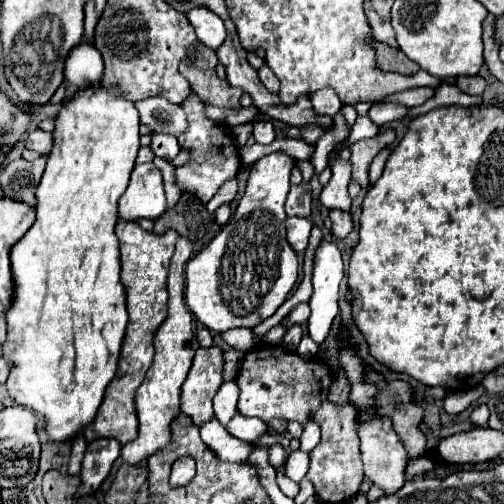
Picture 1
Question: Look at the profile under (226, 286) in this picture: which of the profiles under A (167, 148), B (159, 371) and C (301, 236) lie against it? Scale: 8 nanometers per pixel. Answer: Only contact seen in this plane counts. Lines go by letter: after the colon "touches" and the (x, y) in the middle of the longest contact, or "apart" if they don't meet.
A: apart
B: touches (184, 288)
C: touches (286, 237)

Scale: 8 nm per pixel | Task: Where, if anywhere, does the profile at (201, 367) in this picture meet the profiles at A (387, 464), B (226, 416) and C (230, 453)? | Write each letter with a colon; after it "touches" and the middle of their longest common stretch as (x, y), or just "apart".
A: apart
B: touches (212, 400)
C: touches (205, 423)

